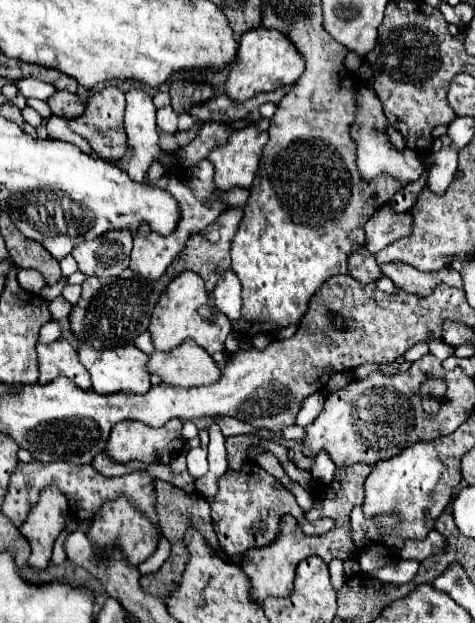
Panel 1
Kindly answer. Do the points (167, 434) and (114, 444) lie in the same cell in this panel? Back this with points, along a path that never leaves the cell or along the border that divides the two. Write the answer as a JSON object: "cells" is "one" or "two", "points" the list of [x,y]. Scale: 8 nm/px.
{"cells":"one","points":[[146,433]]}

